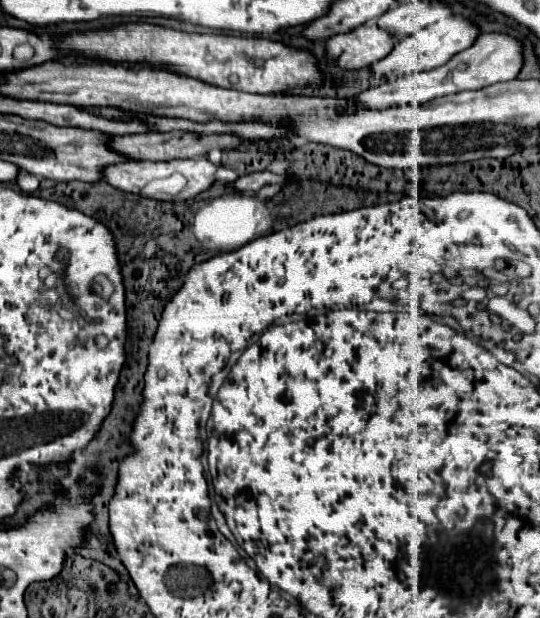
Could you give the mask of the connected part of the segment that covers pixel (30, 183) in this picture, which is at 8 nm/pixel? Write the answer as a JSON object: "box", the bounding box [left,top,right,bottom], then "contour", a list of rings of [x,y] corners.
{"box":[17,170,39,192],"contour":[[[21,170],[21,176],[17,176],[17,186],[23,190],[23,192],[35,192],[37,186],[39,186],[39,178],[33,176],[33,174],[27,174],[25,170]]]}

